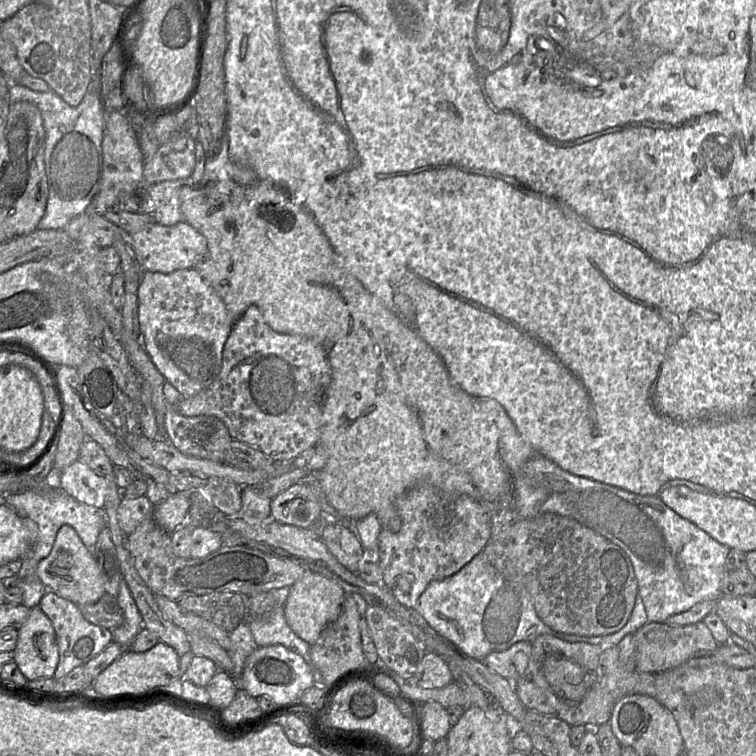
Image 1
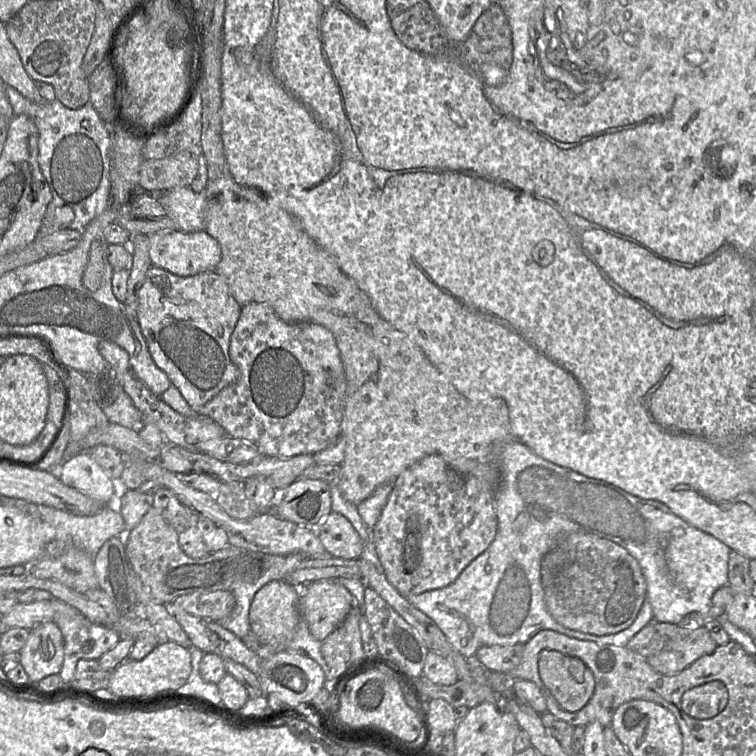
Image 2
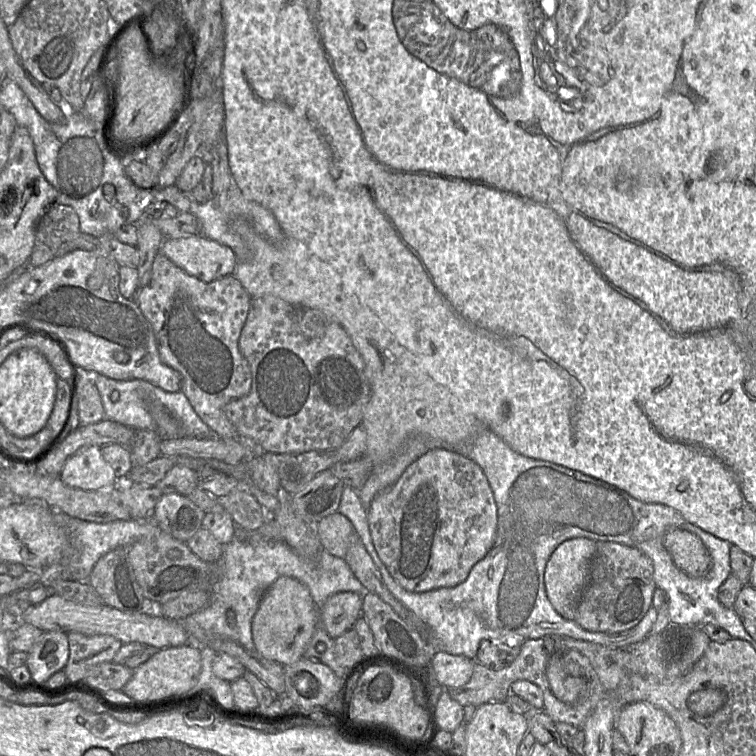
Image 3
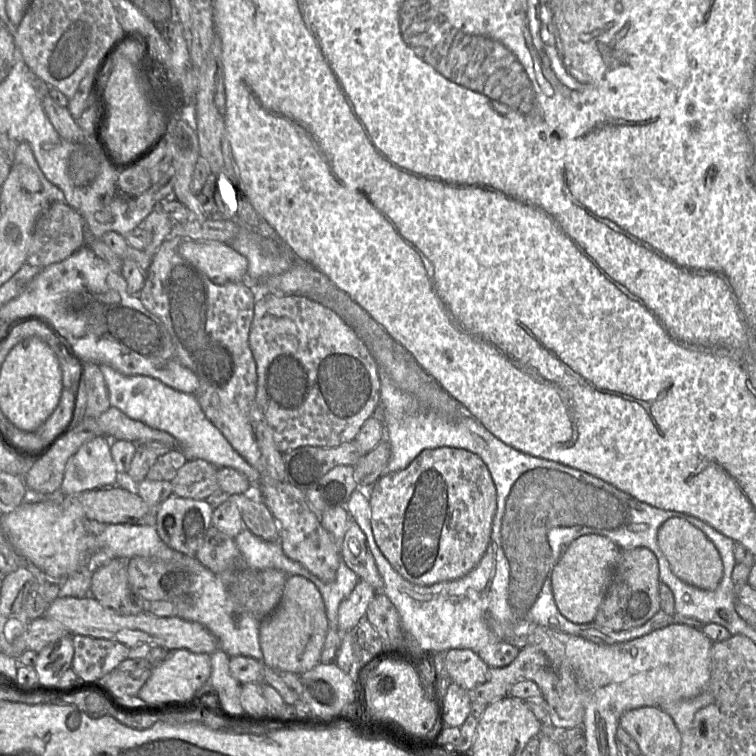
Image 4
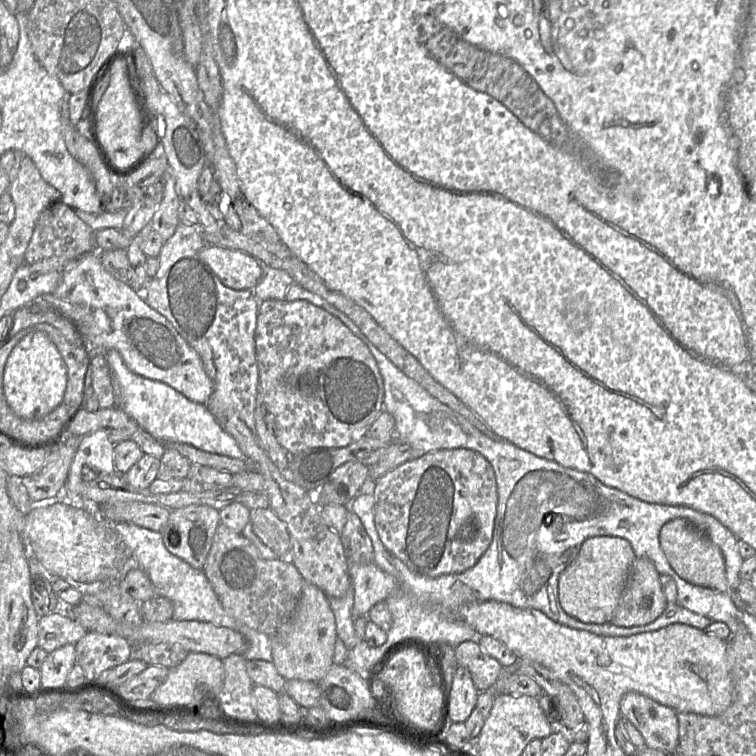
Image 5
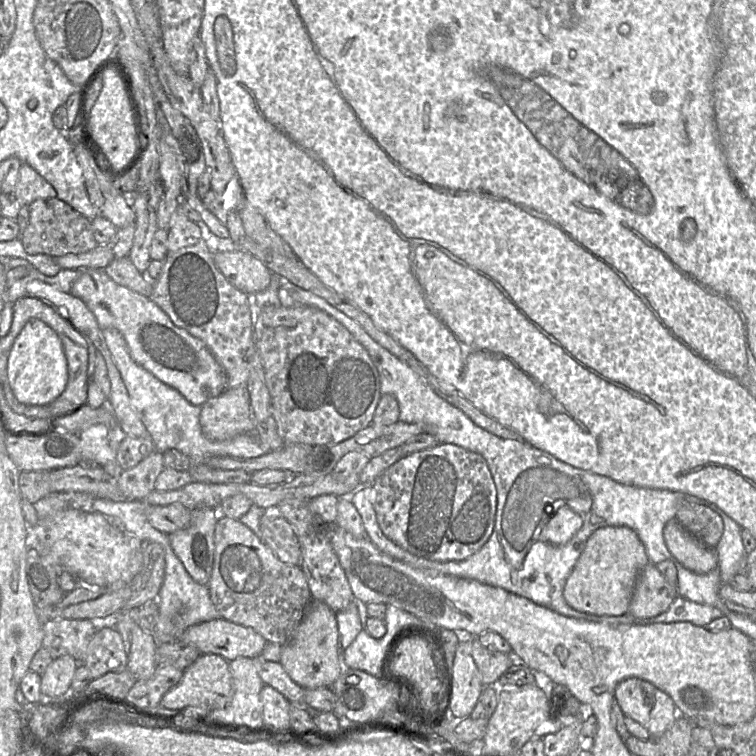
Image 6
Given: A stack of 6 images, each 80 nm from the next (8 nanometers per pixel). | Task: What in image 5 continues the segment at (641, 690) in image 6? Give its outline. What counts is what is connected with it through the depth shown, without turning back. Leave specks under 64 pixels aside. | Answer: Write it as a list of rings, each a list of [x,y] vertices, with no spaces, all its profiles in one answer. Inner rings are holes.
[[[627,692],[620,700],[621,718],[630,721],[649,748],[674,754],[679,745],[677,712],[637,692]]]

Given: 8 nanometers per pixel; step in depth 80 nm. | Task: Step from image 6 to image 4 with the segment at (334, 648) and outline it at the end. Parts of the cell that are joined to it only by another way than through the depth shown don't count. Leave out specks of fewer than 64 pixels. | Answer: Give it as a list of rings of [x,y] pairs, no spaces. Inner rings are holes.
[[[289,576],[280,604],[260,623],[263,663],[275,670],[302,675],[320,663],[328,628],[325,604],[315,584],[302,576]]]

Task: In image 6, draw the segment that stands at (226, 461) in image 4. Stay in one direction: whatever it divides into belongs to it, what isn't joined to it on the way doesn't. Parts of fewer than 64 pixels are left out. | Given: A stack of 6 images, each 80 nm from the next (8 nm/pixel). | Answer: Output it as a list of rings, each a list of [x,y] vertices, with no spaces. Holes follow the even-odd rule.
[[[105,328],[103,335],[108,346],[108,349],[112,355],[114,363],[119,370],[123,382],[128,391],[131,405],[136,414],[142,421],[145,428],[148,430],[157,452],[164,453],[170,449],[177,449],[186,456],[188,456],[192,462],[192,465],[200,463],[206,463],[206,460],[212,456],[232,456],[239,458],[257,458],[265,455],[268,452],[267,449],[258,441],[254,434],[243,434],[235,436],[231,439],[224,441],[213,441],[208,439],[202,432],[200,424],[201,407],[191,404],[185,399],[176,389],[165,384],[152,373],[144,369],[137,364],[131,357],[127,343],[123,335],[115,328]]]

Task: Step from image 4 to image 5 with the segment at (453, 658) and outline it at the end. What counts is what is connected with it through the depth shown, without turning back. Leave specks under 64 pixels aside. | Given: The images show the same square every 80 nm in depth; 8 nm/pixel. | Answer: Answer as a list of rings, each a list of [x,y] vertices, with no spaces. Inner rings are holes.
[[[464,641],[454,650],[457,664],[470,672],[479,692],[488,690],[496,682],[502,665],[495,658],[482,652],[477,641]]]

